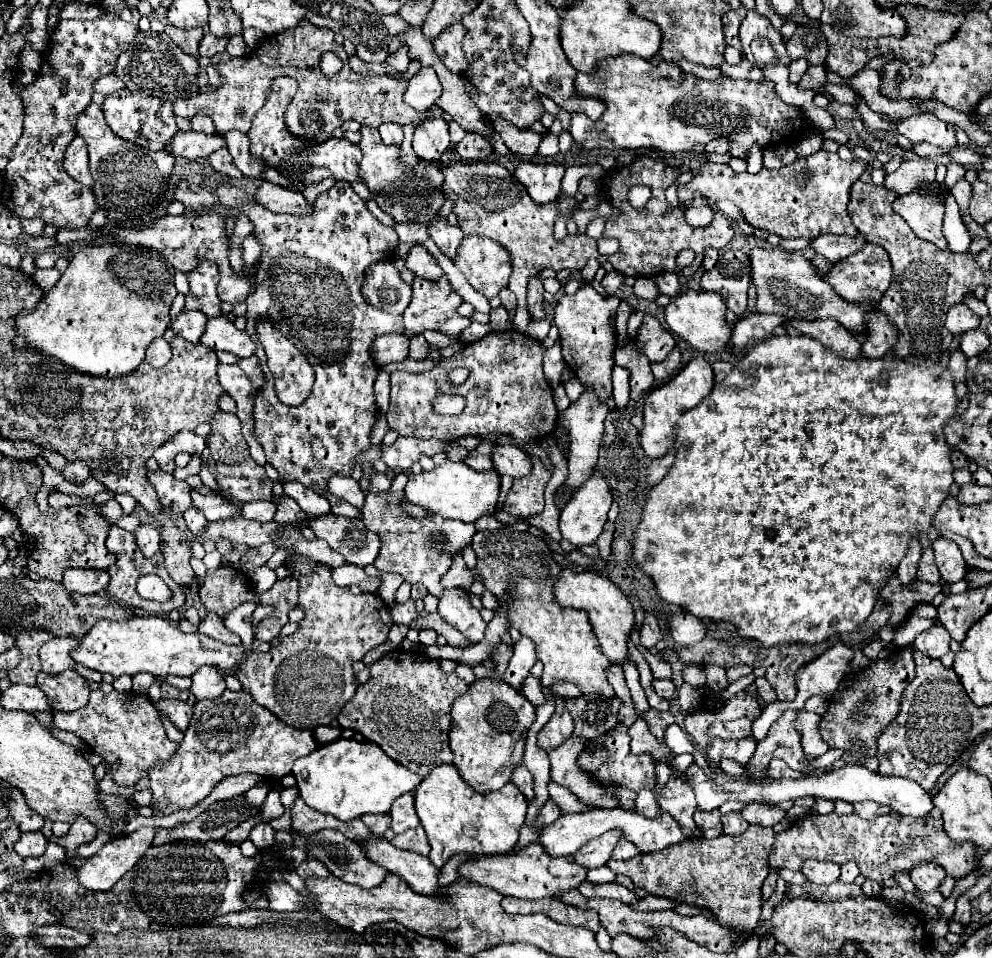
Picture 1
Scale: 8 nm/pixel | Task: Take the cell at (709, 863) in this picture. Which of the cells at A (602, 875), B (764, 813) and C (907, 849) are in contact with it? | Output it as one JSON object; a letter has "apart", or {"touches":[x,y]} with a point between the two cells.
{"A":{"touches":[611,870]},"B":{"touches":[760,825]},"C":{"touches":[769,852]}}

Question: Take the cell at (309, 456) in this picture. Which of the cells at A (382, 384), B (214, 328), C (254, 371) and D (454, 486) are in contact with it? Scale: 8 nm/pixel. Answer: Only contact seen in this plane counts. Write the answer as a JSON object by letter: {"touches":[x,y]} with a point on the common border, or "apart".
{"A":{"touches":[373,393]},"B":{"touches":[252,340]},"C":{"touches":[262,371]},"D":"apart"}

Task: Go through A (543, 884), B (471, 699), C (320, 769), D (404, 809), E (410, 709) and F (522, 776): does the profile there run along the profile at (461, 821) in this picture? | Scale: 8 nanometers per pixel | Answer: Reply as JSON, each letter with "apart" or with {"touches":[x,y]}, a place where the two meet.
{"A":{"touches":[490,854]},"B":{"touches":[472,786]},"C":{"touches":[418,785]},"D":{"touches":[415,809]},"E":{"touches":[436,766]},"F":{"touches":[520,790]}}

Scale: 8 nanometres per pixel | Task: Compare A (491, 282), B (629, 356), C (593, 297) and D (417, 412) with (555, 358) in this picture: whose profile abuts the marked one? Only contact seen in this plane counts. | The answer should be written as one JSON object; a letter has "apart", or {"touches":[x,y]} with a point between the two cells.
{"A":"apart","B":"apart","C":{"touches":[562,353]},"D":{"touches":[543,371]}}

